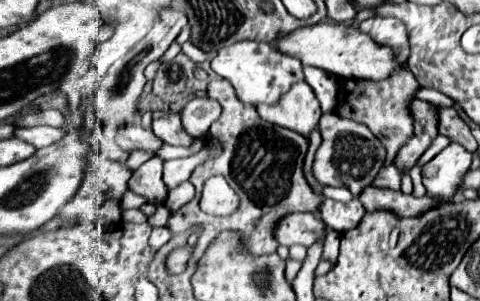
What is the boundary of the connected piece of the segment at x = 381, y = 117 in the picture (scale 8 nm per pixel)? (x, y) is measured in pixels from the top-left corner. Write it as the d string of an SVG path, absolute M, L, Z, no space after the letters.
M402 70L394 76L390 76L384 82L364 82L364 80L348 80L338 90L338 112L340 116L346 116L350 120L358 120L366 124L386 146L388 156L384 166L390 166L398 148L406 144L406 140L412 136L412 116L408 112L408 102L414 98L414 92L418 90L418 82L410 70Z

